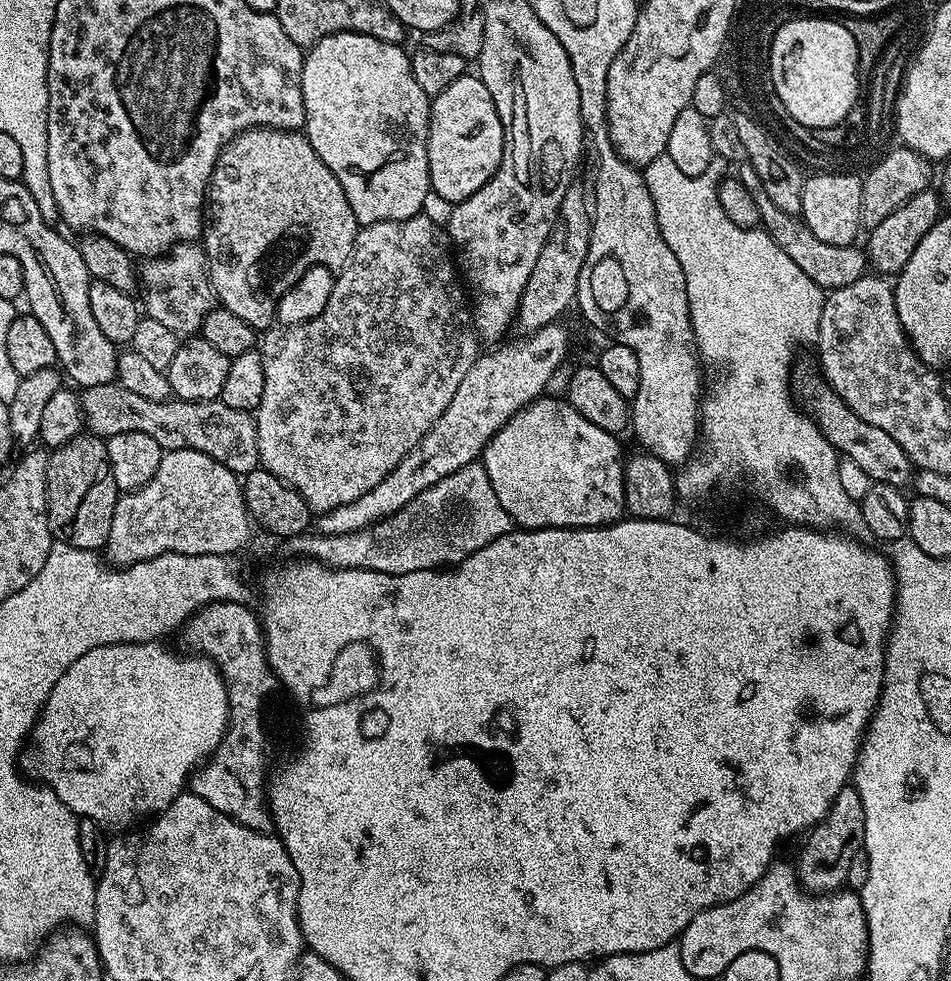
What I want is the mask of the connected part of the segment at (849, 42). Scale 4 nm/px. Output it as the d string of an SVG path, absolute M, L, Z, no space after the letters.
M787 24L776 37L776 52L772 52L772 68L776 68L776 88L778 95L784 98L788 108L796 111L799 119L813 125L840 120L843 111L851 104L852 96L862 88L862 81L858 75L857 51L854 38L850 32L844 32L837 25L815 24Z

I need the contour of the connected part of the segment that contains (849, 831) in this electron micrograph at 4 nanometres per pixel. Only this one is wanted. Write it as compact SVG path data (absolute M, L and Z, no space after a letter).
M845 786L834 798L830 810L807 833L808 845L800 852L798 875L806 892L823 894L843 889L852 872L856 855L861 855L866 830L866 814L862 810L862 798L855 787Z

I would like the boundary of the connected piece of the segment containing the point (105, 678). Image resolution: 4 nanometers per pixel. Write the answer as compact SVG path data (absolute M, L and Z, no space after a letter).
M147 640L141 644L103 644L94 650L86 650L86 654L82 654L82 658L78 658L78 662L74 662L74 666L70 666L70 670L66 670L66 674L62 674L62 678L58 678L58 686L54 686L54 690L50 690L50 698L44 704L43 708L41 708L40 718L36 721L34 729L34 741L36 740L36 745L34 745L33 748L31 748L31 746L25 747L22 752L22 768L29 777L35 778L39 783L43 784L45 788L54 790L54 794L58 794L58 798L62 798L62 802L66 802L66 806L76 817L98 822L100 827L105 830L111 830L111 828L116 828L112 830L124 830L129 826L135 825L137 822L143 821L145 818L155 816L158 812L166 811L170 804L180 796L181 792L189 787L192 773L200 767L203 761L212 755L212 752L215 751L222 742L224 731L228 729L228 691L224 685L224 676L216 668L216 665L213 664L212 661L207 660L205 656L199 654L184 654L188 656L179 656L178 653L171 652L170 649L163 648L162 645L163 643Z

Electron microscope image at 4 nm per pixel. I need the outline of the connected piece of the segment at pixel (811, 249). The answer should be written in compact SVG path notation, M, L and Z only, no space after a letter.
M741 163L739 168L738 179L742 182L742 186L746 186L746 190L750 190L754 203L758 205L760 224L764 231L770 234L770 238L774 238L776 245L792 259L798 270L802 270L802 274L806 274L806 278L810 278L810 282L814 282L819 288L831 290L850 286L850 282L858 282L858 278L866 275L870 265L863 247L856 244L830 246L830 242L814 238L810 226L806 226L803 218L786 214L786 210L778 210L778 206L770 202L770 197L767 196L766 190L762 190L762 182L758 182L758 174L754 174L751 163Z

